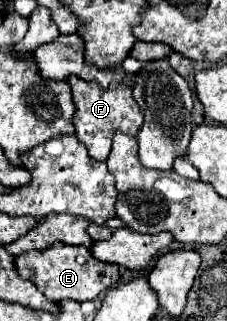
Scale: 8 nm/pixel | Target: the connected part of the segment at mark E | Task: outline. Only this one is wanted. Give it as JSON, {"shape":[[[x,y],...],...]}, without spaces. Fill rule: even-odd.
{"shape":[[[54,245],[52,249],[44,251],[30,251],[24,253],[16,259],[16,269],[18,273],[32,281],[50,301],[64,301],[64,299],[74,299],[74,301],[86,301],[86,299],[96,299],[102,291],[114,287],[120,279],[120,267],[102,263],[92,257],[90,249],[78,247],[78,245]]]}

